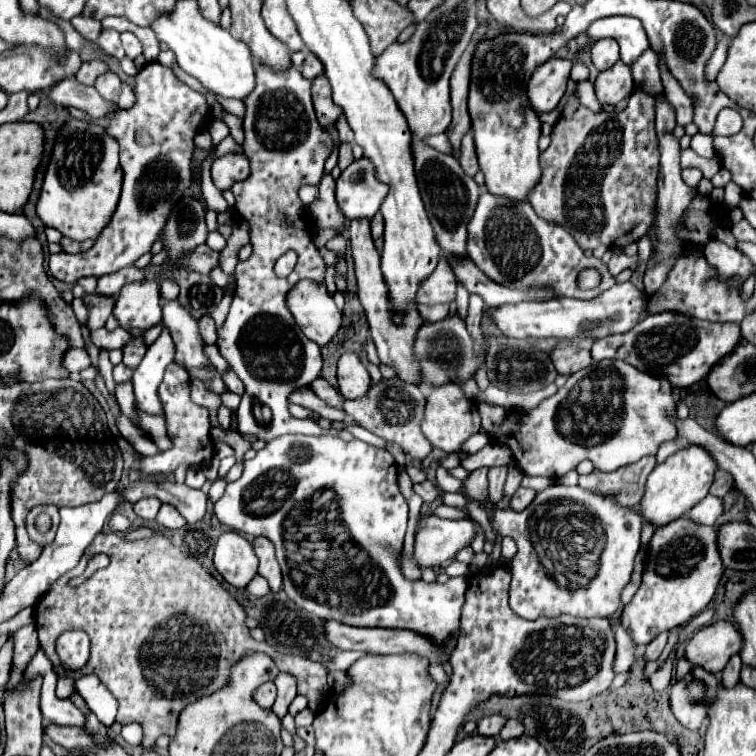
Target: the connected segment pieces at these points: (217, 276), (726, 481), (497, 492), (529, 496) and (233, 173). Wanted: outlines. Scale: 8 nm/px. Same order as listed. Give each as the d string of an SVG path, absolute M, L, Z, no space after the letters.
M213 269L213 273L209 273L209 277L221 287L221 289L227 289L227 287L231 287L233 285L233 281L235 281L235 277L233 275L225 275L221 269Z
M717 469L709 493L717 495L717 497L725 497L731 487L733 487L733 477L729 477L729 473L725 473L723 469Z
M491 467L489 469L489 497L493 503L503 499L503 485L507 477L507 467Z
M519 487L517 491L515 491L515 495L511 497L511 509L513 511L523 511L533 499L535 499L535 491L533 489L525 489L525 487Z
M239 153L223 155L213 163L211 175L213 175L213 183L219 191L231 189L233 183L249 177L249 159Z

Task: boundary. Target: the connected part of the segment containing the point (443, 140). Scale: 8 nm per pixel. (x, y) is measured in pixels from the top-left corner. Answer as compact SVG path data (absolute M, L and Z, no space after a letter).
M443 133L443 135L433 135L433 137L427 137L425 139L425 143L427 145L431 145L433 149L437 149L437 151L441 151L441 153L453 153L453 147L449 145L449 139L447 139L447 135Z

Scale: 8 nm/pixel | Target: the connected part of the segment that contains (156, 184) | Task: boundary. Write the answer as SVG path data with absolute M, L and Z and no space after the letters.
M157 61L147 63L137 73L135 83L133 91L137 103L127 111L117 111L109 119L97 121L121 145L121 169L125 179L119 209L91 249L81 253L61 251L49 257L49 271L59 281L75 283L87 275L101 277L133 265L143 253L149 253L151 245L157 241L173 209L173 201L177 199L177 189L191 185L193 137L211 121L205 97L187 87L169 67Z

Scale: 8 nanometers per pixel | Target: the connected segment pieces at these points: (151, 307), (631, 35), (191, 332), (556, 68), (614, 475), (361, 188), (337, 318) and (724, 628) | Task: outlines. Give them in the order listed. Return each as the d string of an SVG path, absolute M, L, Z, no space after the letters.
M155 279L135 281L121 289L113 317L123 329L145 331L161 323L161 295Z
M603 17L597 19L589 25L589 29L585 31L585 35L591 41L599 41L599 39L615 39L621 47L621 61L625 65L631 65L647 47L649 47L649 39L647 33L641 25L641 21L637 21L635 17Z
M179 301L163 303L163 325L171 331L175 341L175 363L181 367L207 369L211 363L203 353L203 339L197 329L197 321L185 311Z
M553 57L533 71L527 83L527 99L537 113L557 109L561 97L567 91L571 65L573 63L567 59Z
M643 457L633 465L625 465L611 473L593 471L579 477L579 487L597 495L613 495L621 507L639 507L647 475L655 469L655 457Z
M367 157L353 161L335 181L335 185L337 205L347 219L371 219L379 211L387 195L385 183L375 177L373 165L371 161L367 161Z
M299 281L289 291L289 311L293 313L301 331L325 347L341 327L341 311L337 309L333 297L329 295L325 283Z
M715 621L691 635L685 645L685 659L693 667L721 673L731 655L741 651L741 635L731 621Z

